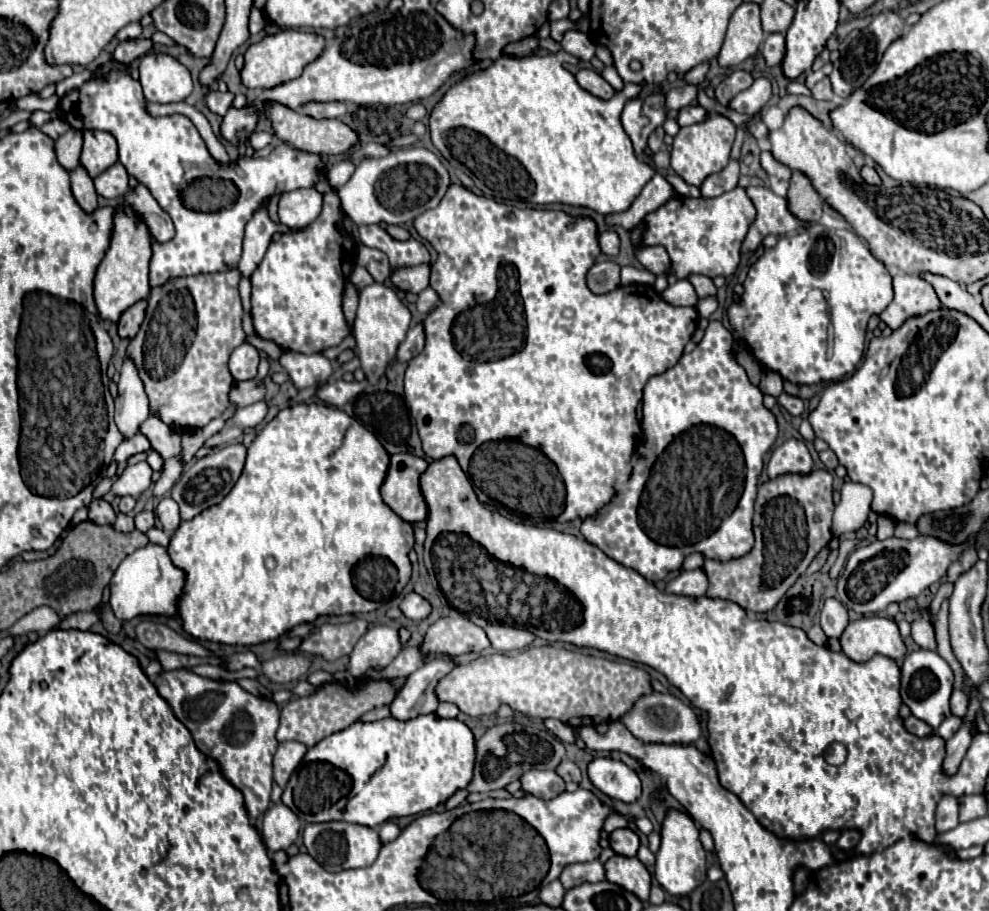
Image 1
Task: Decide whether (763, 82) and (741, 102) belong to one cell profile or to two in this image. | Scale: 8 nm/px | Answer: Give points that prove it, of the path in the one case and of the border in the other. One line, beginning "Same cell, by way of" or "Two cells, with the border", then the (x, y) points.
Same cell, by way of (744, 96), (739, 100)

